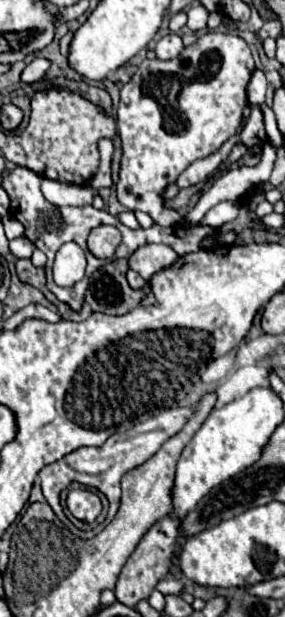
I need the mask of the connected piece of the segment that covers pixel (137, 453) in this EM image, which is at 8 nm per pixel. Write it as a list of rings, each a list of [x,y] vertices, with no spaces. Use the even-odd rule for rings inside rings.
[[[169,408],[165,410],[165,414],[159,414],[159,416],[153,416],[151,420],[147,422],[141,422],[137,424],[135,428],[129,430],[129,436],[127,434],[113,434],[103,446],[99,448],[77,448],[73,450],[69,456],[63,456],[61,460],[45,466],[41,472],[39,472],[39,478],[41,478],[41,490],[43,490],[43,496],[47,500],[48,504],[51,504],[52,510],[55,510],[55,516],[67,527],[75,536],[82,539],[89,539],[101,532],[107,522],[115,516],[117,508],[119,508],[119,498],[121,498],[121,488],[119,488],[119,482],[121,482],[121,476],[137,466],[141,466],[143,462],[147,462],[171,436],[175,436],[183,426],[185,422],[193,416],[193,410],[191,408]],[[73,482],[79,482],[79,484],[87,484],[87,486],[93,486],[97,488],[99,492],[103,492],[109,500],[109,509],[105,520],[99,524],[94,530],[82,531],[77,529],[64,515],[63,506],[59,502],[59,494],[61,490],[65,490],[67,484],[73,484]]]

